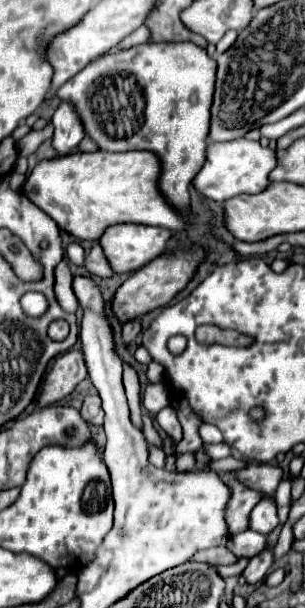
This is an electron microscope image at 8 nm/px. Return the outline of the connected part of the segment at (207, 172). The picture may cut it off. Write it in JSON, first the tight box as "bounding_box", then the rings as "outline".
{"bounding_box":[193,141,277,201],"outline":[[[227,141],[227,143],[211,143],[207,147],[207,161],[193,179],[195,189],[213,201],[227,201],[241,193],[261,193],[269,185],[269,173],[277,165],[275,151],[269,147],[261,147],[259,141]]]}

